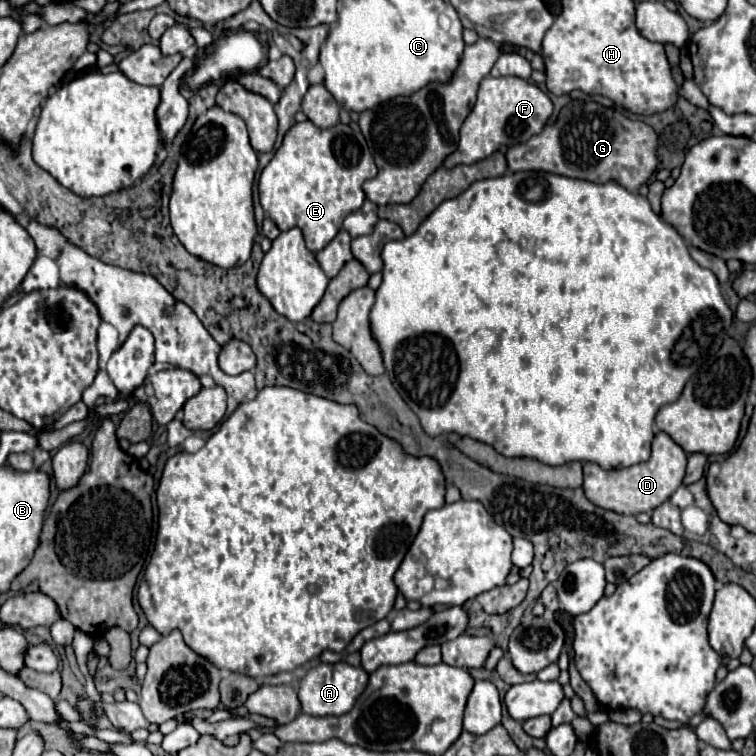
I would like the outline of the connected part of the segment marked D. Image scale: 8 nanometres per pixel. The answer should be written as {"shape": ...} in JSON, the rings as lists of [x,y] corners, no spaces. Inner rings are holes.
{"shape":[[[658,432],[652,440],[652,454],[648,462],[634,464],[628,468],[614,468],[614,470],[602,470],[594,462],[584,462],[584,494],[592,504],[598,504],[600,508],[618,512],[618,514],[640,514],[640,512],[652,512],[660,504],[664,504],[678,486],[682,486],[682,478],[686,472],[686,452],[666,434]]]}

